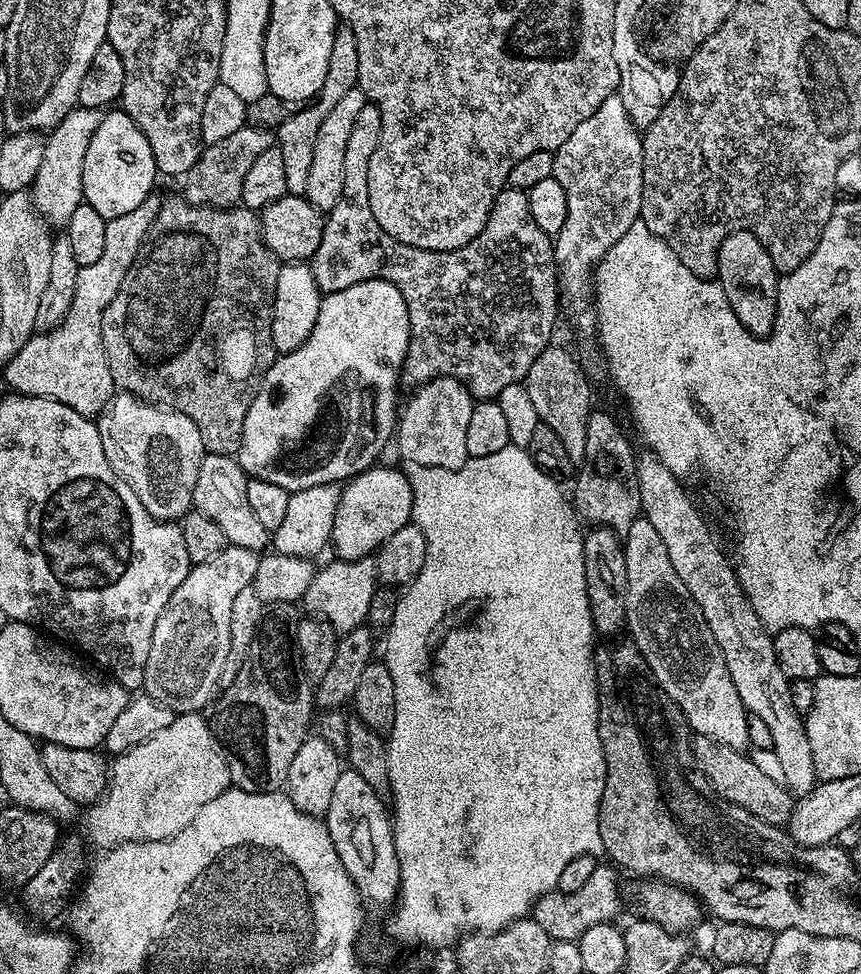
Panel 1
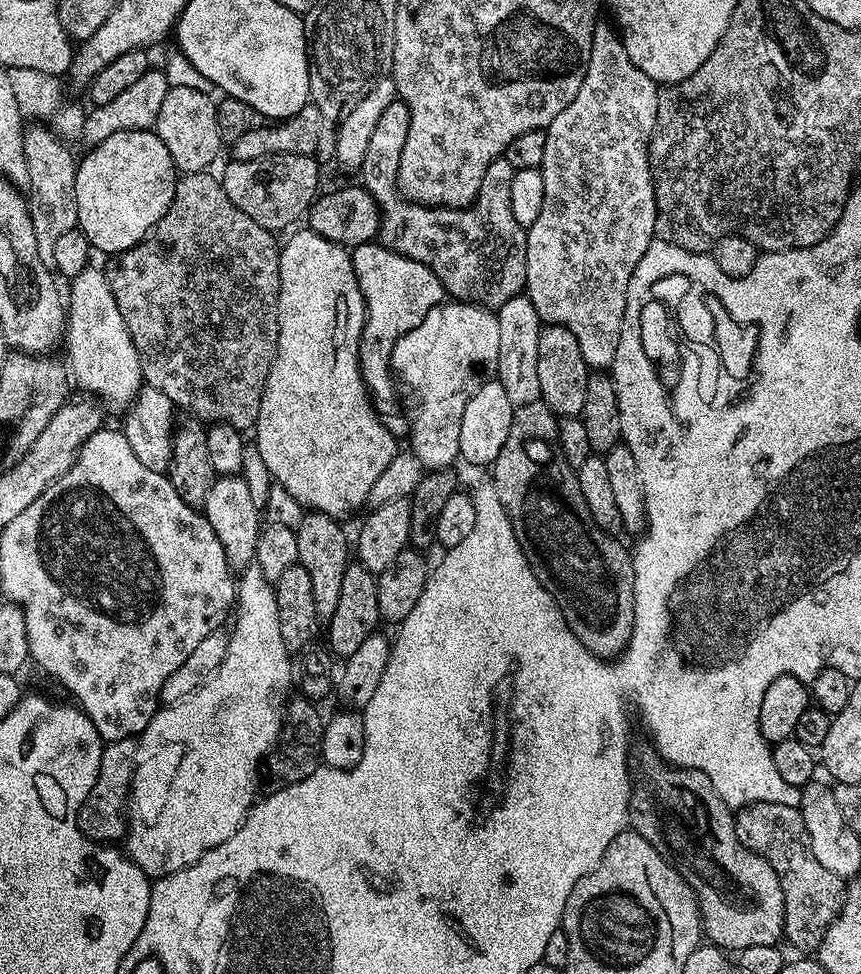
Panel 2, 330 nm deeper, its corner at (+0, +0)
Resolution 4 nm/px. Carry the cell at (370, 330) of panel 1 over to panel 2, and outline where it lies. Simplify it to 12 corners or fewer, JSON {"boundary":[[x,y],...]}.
{"boundary":[[379,242],[351,249],[364,299],[360,373],[397,441],[412,421],[394,342],[446,293]]}

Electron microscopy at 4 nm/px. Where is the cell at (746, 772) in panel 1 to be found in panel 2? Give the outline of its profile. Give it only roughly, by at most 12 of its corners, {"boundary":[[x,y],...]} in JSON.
{"boundary":[[747,804],[738,842],[778,874],[784,934],[819,949],[841,877],[810,846],[799,808]]}

